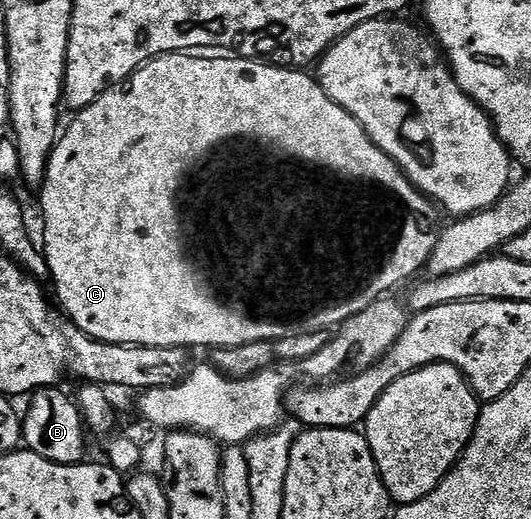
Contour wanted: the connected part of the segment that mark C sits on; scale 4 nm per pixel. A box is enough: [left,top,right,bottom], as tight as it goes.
[40,52,440,349]

